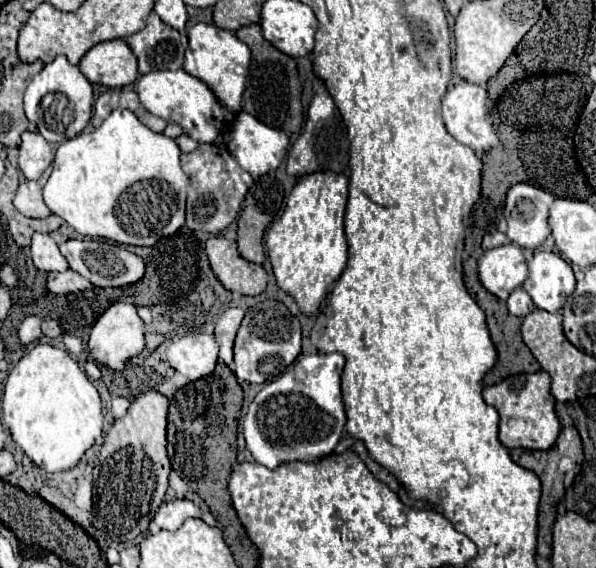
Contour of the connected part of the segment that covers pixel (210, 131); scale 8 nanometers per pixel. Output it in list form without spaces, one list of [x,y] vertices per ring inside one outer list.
[[[161,69],[161,71],[151,71],[151,73],[143,75],[137,83],[137,95],[139,95],[141,105],[149,113],[163,117],[165,121],[173,121],[173,123],[181,125],[183,131],[199,143],[213,143],[215,137],[221,131],[229,129],[233,123],[233,115],[227,113],[219,105],[219,101],[209,91],[209,87],[203,81],[185,73],[183,69],[177,69],[177,71]]]

